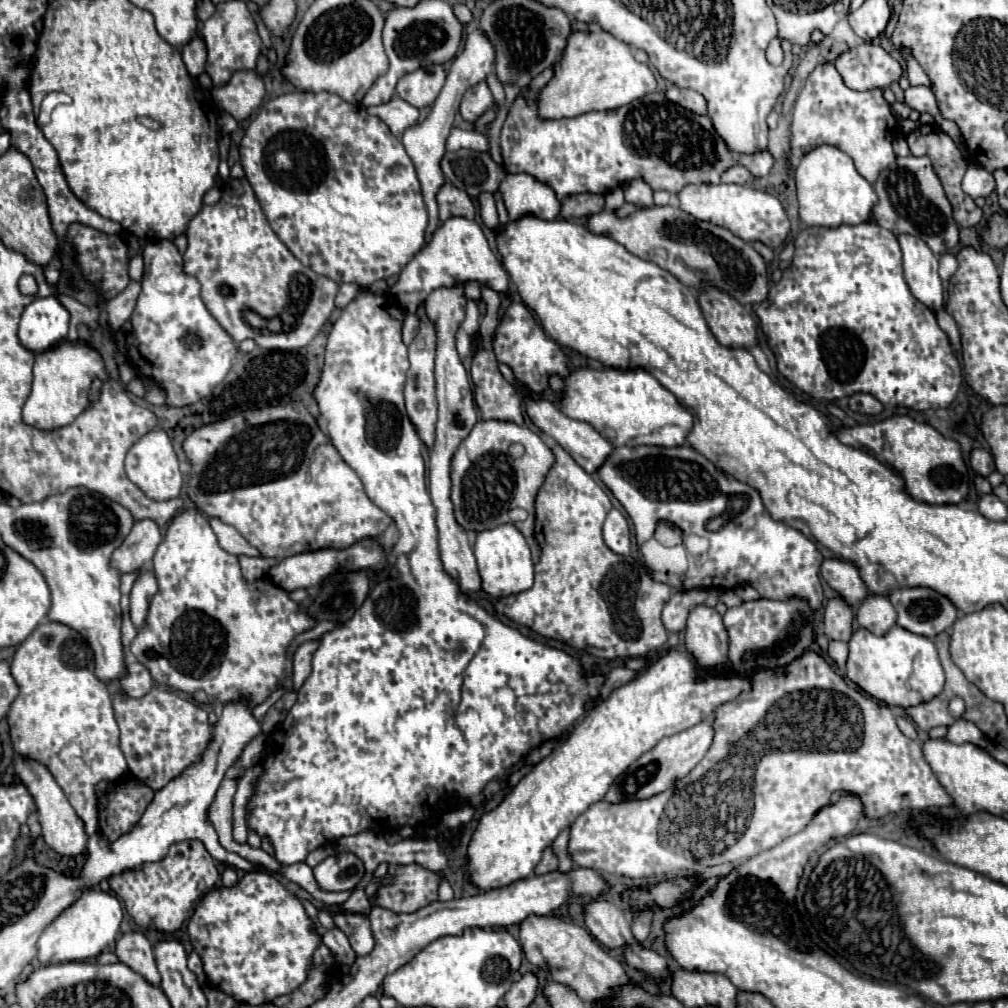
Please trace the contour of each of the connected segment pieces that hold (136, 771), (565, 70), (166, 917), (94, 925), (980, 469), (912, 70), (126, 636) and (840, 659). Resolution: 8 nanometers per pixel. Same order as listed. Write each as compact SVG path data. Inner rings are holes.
M155 688L141 698L129 698L121 692L113 692L111 698L115 720L121 730L121 750L131 774L143 784L161 790L189 766L201 762L211 742L213 728L207 722L207 712L197 702Z
M575 30L567 38L561 58L553 66L553 78L539 90L537 112L543 120L575 118L593 110L611 110L649 92L655 92L655 76L647 64L633 58L631 48L605 30L581 32Z
M183 840L171 844L165 858L157 862L147 862L137 870L125 870L119 876L109 878L111 890L125 902L131 918L143 928L157 928L161 932L177 930L189 916L193 904L215 888L221 872L203 846L201 840Z
M87 888L79 894L79 898L65 908L41 934L39 938L39 962L43 964L59 964L95 958L99 952L107 950L119 934L119 926L123 920L123 904L113 892L103 892L99 888Z
M973 448L973 450L971 450L969 464L971 464L971 468L973 468L977 474L981 474L981 476L987 476L989 472L995 470L993 456L991 456L987 450L983 450L983 448Z
M905 54L905 62L907 62L907 72L909 72L909 82L913 84L913 86L919 86L919 84L923 84L923 86L929 86L931 88L931 80L929 80L929 76L921 70L921 66L919 64L915 64L915 60L911 60L911 56L909 54Z
M127 596L121 598L121 608L123 608L123 628L121 628L121 640L123 640L123 648L127 650L137 634L137 628L133 626L133 622L129 620L129 600Z
M831 640L829 642L829 658L833 660L833 664L837 668L843 668L845 666L845 660L847 660L847 644Z

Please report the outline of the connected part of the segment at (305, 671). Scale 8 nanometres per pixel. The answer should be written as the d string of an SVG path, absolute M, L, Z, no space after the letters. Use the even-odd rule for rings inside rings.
M307 640L295 650L295 654L293 654L293 690L299 690L303 680L311 674L311 662L313 662L313 654L317 648L319 648L319 640Z

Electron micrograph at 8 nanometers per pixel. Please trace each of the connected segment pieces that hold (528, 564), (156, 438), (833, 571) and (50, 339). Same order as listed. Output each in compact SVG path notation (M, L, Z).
M503 524L499 528L479 532L475 540L475 558L479 566L479 574L483 580L483 590L493 598L505 598L519 592L525 592L533 586L533 562L529 554L529 546L523 534L513 524Z
M153 430L133 444L133 448L129 450L125 458L125 470L127 470L129 480L137 484L143 490L143 494L151 500L165 502L165 500L173 500L181 496L183 476L179 472L179 464L177 464L177 456L173 452L171 440L163 430Z
M823 560L821 576L851 606L857 606L869 594L857 568L843 560Z
M55 296L35 298L19 322L19 340L33 354L41 354L57 348L67 340L69 312L59 304Z

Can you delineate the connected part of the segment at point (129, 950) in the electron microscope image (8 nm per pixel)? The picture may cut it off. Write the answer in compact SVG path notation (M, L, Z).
M141 930L121 934L121 938L115 944L115 954L123 964L145 976L151 984L159 984L159 972L155 966L153 950L147 936Z

